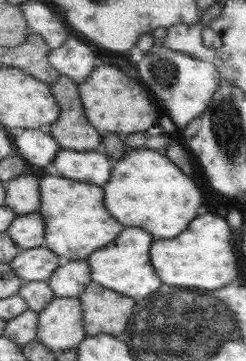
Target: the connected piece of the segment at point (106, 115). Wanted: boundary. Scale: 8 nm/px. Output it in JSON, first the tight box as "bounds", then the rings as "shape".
{"bounds":[77,66,163,136],"shape":[[[98,66],[84,79],[77,83],[77,89],[89,123],[100,131],[120,133],[123,136],[147,131],[158,125],[163,115],[162,109],[144,85],[114,68],[114,66]]]}

